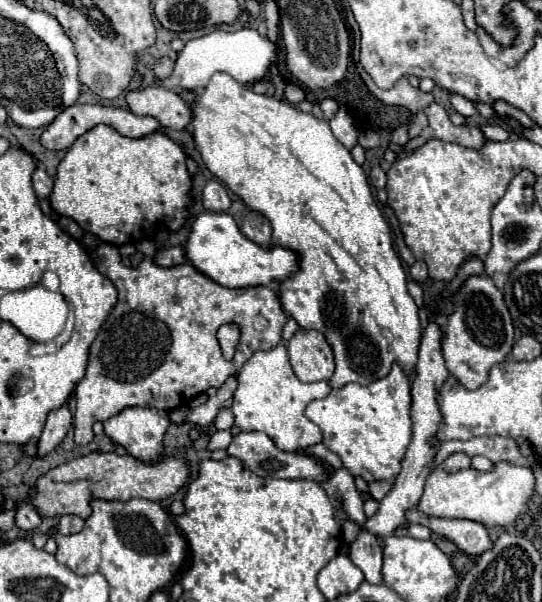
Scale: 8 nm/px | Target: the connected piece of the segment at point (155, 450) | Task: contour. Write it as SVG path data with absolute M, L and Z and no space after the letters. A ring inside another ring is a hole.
M128 407L104 421L104 433L114 443L126 447L132 457L152 463L162 457L166 421L170 421L166 411Z

